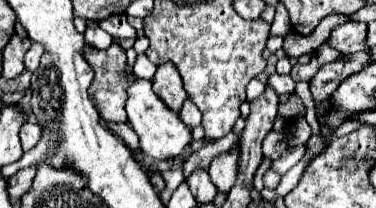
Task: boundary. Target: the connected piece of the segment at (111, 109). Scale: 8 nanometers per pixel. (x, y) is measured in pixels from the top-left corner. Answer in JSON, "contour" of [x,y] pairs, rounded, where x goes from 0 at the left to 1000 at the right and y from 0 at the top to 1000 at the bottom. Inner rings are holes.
{"contour":[[[298,216],[298,293],[245,313],[250,322],[250,389],[234,428],[250,514],[271,553],[277,582],[314,582],[335,591],[335,428],[362,380],[356,361],[335,351],[335,255],[319,216]]]}

